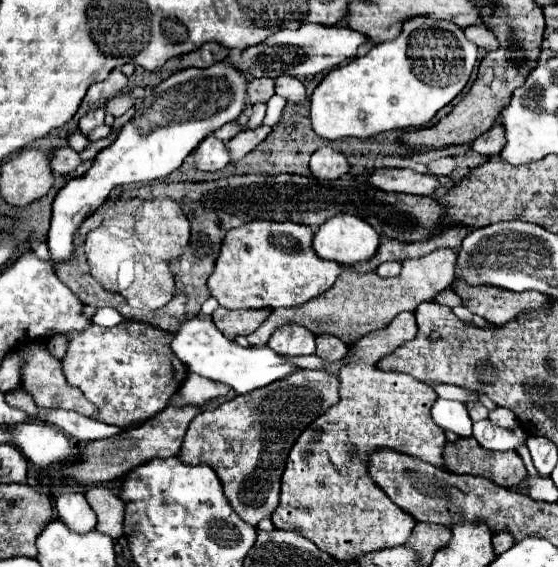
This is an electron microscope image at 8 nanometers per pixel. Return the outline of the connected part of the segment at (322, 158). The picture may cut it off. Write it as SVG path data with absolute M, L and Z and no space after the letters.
M319 148L311 156L311 174L319 180L337 180L349 174L347 158L333 148Z

